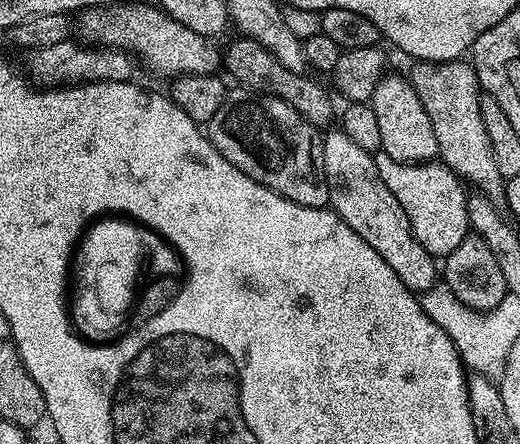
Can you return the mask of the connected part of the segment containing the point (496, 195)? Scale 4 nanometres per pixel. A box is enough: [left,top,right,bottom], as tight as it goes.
[408,59,504,201]

